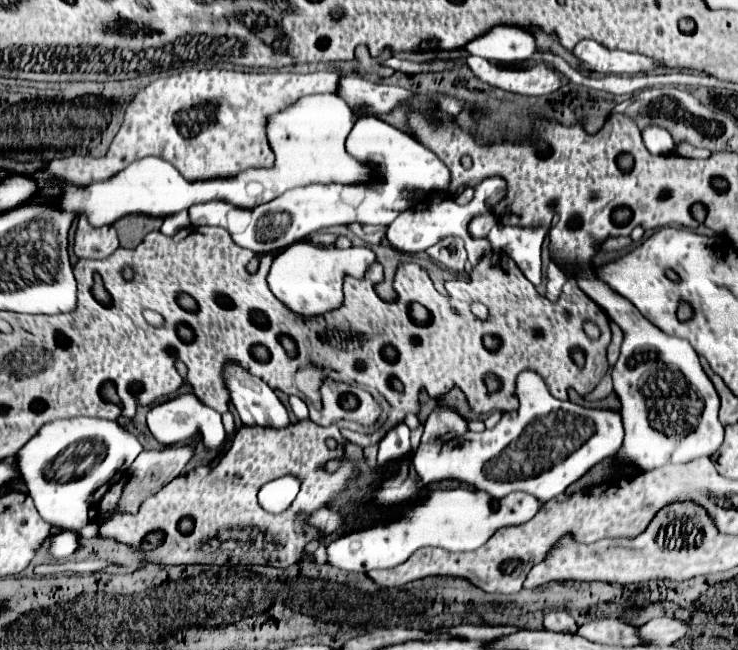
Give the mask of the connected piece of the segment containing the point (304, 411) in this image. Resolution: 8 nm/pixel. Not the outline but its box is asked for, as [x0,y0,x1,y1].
[290,397,310,419]

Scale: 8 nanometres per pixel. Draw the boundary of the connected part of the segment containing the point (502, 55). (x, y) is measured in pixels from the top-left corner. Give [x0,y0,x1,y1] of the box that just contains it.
[464,25,536,63]

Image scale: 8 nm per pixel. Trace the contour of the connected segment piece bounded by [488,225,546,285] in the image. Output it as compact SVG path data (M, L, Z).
M494 225L488 233L488 241L494 251L508 253L528 281L534 285L540 283L542 277L542 261L540 249L546 237L546 227L512 227L512 225Z

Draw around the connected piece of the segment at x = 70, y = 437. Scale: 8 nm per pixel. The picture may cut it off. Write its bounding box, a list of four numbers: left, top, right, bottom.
[16,417,140,531]

